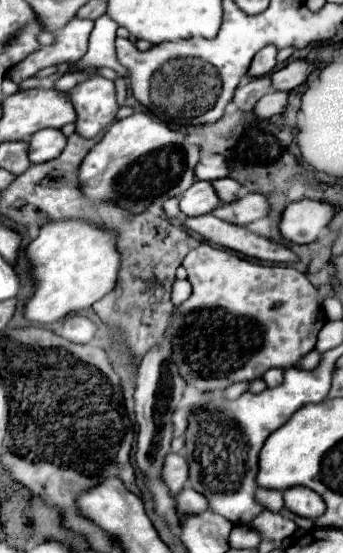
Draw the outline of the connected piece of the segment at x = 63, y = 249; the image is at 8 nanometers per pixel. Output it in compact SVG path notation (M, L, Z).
M52 220L40 228L36 240L28 246L36 294L28 300L24 316L36 324L56 322L72 312L90 308L104 298L118 280L116 232L96 226L88 220Z

